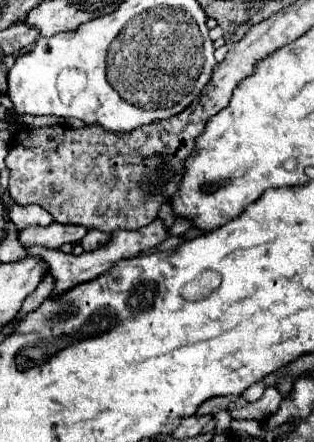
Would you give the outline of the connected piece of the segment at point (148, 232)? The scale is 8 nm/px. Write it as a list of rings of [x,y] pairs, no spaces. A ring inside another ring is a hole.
[[[155,219],[153,223],[145,225],[143,229],[123,229],[123,231],[115,231],[111,233],[109,241],[105,245],[101,245],[99,249],[95,251],[85,251],[81,255],[73,255],[73,253],[63,253],[59,249],[47,249],[47,247],[29,247],[27,253],[37,253],[41,257],[45,257],[45,261],[49,263],[51,267],[51,275],[55,277],[55,291],[53,295],[59,295],[63,293],[65,289],[71,289],[75,287],[77,283],[83,283],[83,281],[91,281],[95,277],[99,277],[101,273],[109,271],[117,261],[121,259],[127,259],[127,257],[137,257],[149,249],[155,249],[159,247],[165,239],[169,237],[169,229],[163,225],[161,219]]]

